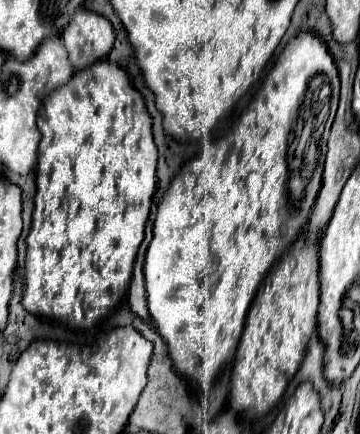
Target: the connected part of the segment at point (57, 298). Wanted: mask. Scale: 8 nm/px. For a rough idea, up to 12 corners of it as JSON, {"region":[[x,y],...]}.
{"region":[[106,60],[38,112],[30,314],[92,328],[156,190],[142,94]]}

